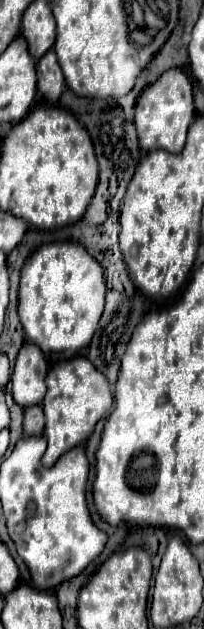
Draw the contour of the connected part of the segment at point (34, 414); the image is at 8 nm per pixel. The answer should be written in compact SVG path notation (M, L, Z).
M31 405L25 409L25 421L23 421L23 435L43 435L45 415L41 405Z

